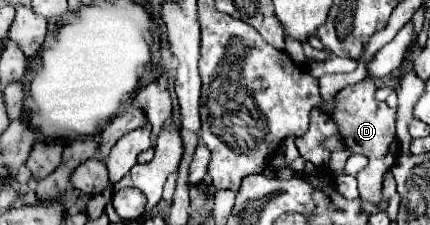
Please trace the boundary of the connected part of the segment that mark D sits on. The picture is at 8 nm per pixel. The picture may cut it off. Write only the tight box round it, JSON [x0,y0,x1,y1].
[331,78,399,204]

